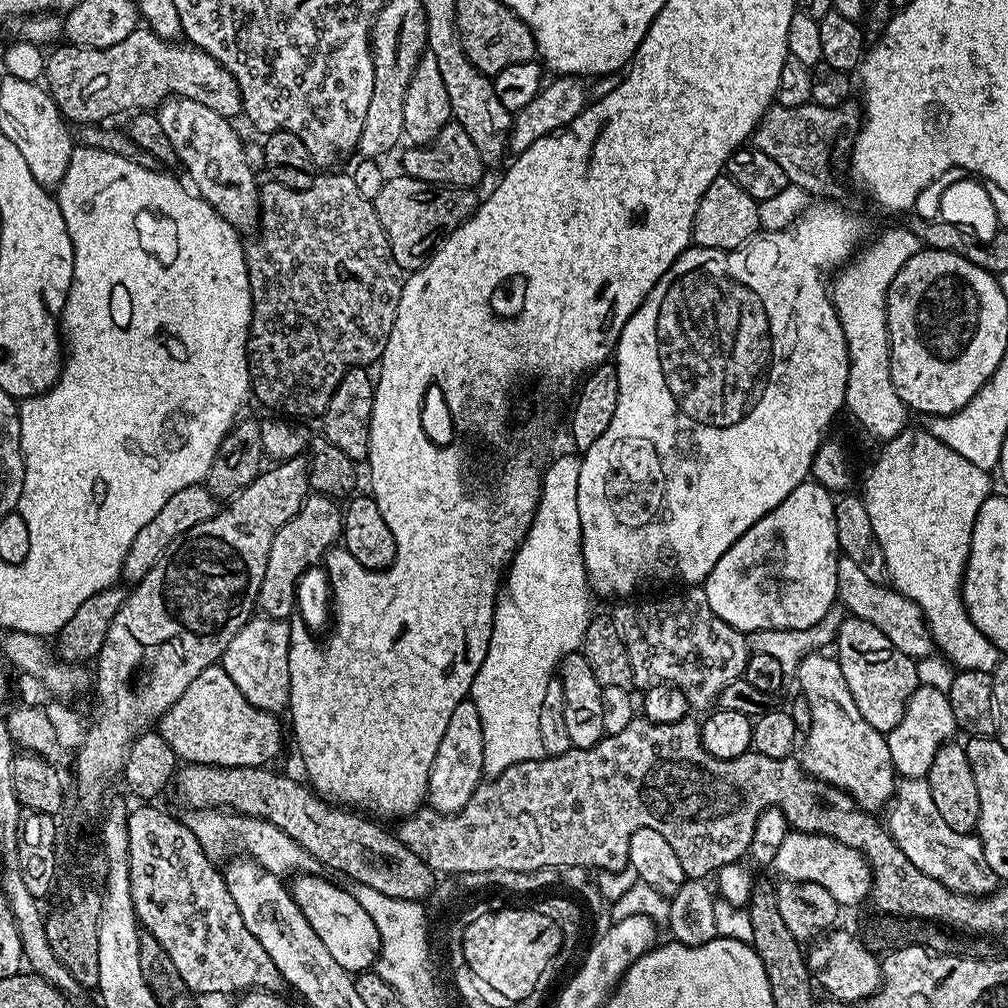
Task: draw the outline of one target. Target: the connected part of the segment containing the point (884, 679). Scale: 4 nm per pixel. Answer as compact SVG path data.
M853 615L847 619L841 622L840 629L836 632L834 659L840 663L846 686L850 686L854 706L858 706L862 718L866 718L874 730L886 734L894 730L898 722L902 722L906 702L920 684L916 660L902 654L902 650L898 650L898 646L894 646L894 642L890 642L882 630L878 630L878 626Z

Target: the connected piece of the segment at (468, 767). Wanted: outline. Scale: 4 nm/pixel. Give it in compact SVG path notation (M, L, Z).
M469 698L454 706L454 714L450 714L450 723L446 725L446 734L442 734L442 742L438 742L434 766L430 766L426 800L434 811L442 816L452 816L470 802L474 790L485 779L483 749L482 718L478 716L478 706L474 706Z

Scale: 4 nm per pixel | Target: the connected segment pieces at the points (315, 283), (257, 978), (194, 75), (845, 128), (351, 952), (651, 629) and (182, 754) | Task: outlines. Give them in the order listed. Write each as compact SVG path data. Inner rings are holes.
M320 174L315 177L314 183L309 188L285 188L283 184L268 182L260 188L260 222L258 231L251 237L252 241L247 241L244 257L246 258L246 266L248 267L248 277L250 278L250 294L252 295L252 321L248 327L248 379L250 381L250 392L253 397L256 396L268 408L273 408L273 413L283 414L288 418L308 418L304 416L323 417L326 406L330 402L330 398L334 394L334 390L338 386L338 382L342 382L342 378L346 374L346 370L351 368L363 368L365 366L375 365L380 355L386 350L386 342L390 338L390 330L394 326L394 318L398 314L398 298L404 289L405 273L398 266L398 262L394 262L394 254L390 250L390 242L386 238L386 234L382 230L382 226L378 222L378 214L373 201L367 200L362 194L362 190L358 190L358 186L352 181L351 175L344 176L328 176L332 174Z
M140 804L138 806L140 807L134 808L128 816L128 866L130 868L132 905L135 908L136 919L139 925L158 940L166 954L168 954L168 958L172 960L181 985L196 994L230 994L232 992L240 994L245 991L251 991L254 988L264 989L276 995L283 993L286 983L282 974L280 974L280 970L274 966L274 961L266 953L261 943L256 939L256 936L248 931L236 902L234 902L230 892L228 892L228 886L226 886L221 869L219 867L216 868L212 864L211 855L201 846L198 838L195 838L193 832L189 830L187 823L184 823L181 819L179 821L172 815L154 807L154 804Z
M137 26L130 38L122 38L122 42L109 48L83 48L67 42L53 47L46 56L43 79L61 116L68 122L77 120L76 124L80 126L107 121L107 116L116 116L119 112L155 109L169 96L181 96L194 102L202 102L202 106L214 110L214 114L229 118L236 118L236 115L239 117L244 107L238 82L232 77L230 70L226 70L201 48L191 47L184 42L163 40L146 26Z
M811 102L802 106L782 106L773 103L767 114L760 119L751 143L758 150L770 154L782 170L786 170L789 184L798 186L803 192L832 196L837 193L835 186L826 186L832 180L832 170L840 161L840 154L852 148L862 123L862 108L859 103L840 104L837 108L818 106Z
M293 875L292 882L290 880L293 900L315 933L322 938L323 945L330 950L331 957L348 973L359 974L369 971L380 956L380 936L373 918L362 908L352 890L339 888L320 876L300 875Z
M688 586L683 590L677 596L664 596L661 600L621 603L624 605L614 612L616 629L626 642L632 678L637 685L670 684L686 694L693 709L711 709L719 701L722 690L743 677L750 647L744 641L745 633L714 614L703 587Z
M213 666L202 670L190 686L186 686L186 694L170 706L158 721L160 737L174 750L181 761L189 764L213 764L215 768L259 768L267 765L280 752L280 724L273 713L258 710L250 702L246 702L246 694L234 686L230 674L222 666Z

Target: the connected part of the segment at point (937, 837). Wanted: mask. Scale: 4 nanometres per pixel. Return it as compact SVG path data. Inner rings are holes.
M901 779L896 786L896 794L887 805L888 820L886 827L894 842L922 870L922 874L930 874L942 886L967 896L988 896L996 891L998 881L994 870L990 870L990 862L986 862L984 847L979 835L970 832L950 830L938 814L938 806L934 806L934 797L930 794L927 779Z

